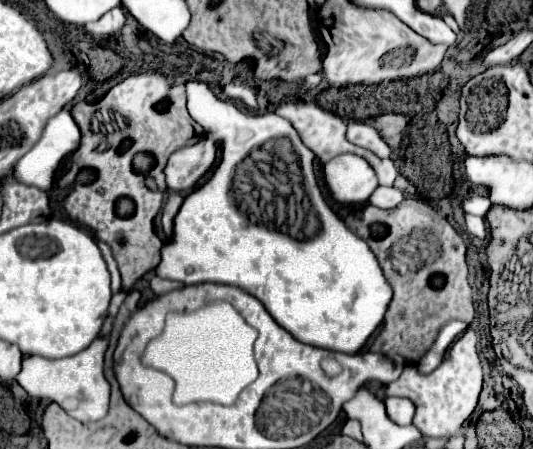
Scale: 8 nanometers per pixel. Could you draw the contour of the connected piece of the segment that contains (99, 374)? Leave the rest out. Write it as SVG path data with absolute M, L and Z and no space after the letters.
M98 337L90 347L80 351L78 355L64 359L46 359L46 357L26 357L22 361L22 371L16 381L26 389L26 393L34 399L56 401L70 417L80 423L100 421L108 413L110 385L104 377L104 353L108 349L108 337Z

